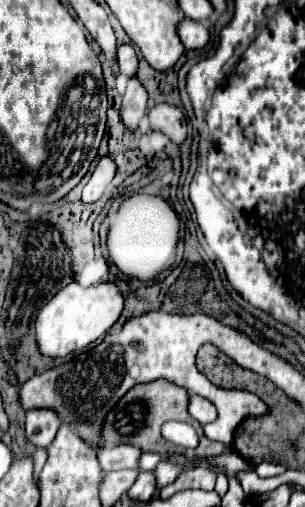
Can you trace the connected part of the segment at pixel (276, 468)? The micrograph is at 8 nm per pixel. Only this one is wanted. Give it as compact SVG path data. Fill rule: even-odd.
M247 462L251 468L253 468L253 472L259 476L259 478L269 478L269 476L279 476L279 474L283 474L287 468L283 468L283 464L275 464L275 462L259 462L259 464L255 464L255 462Z

